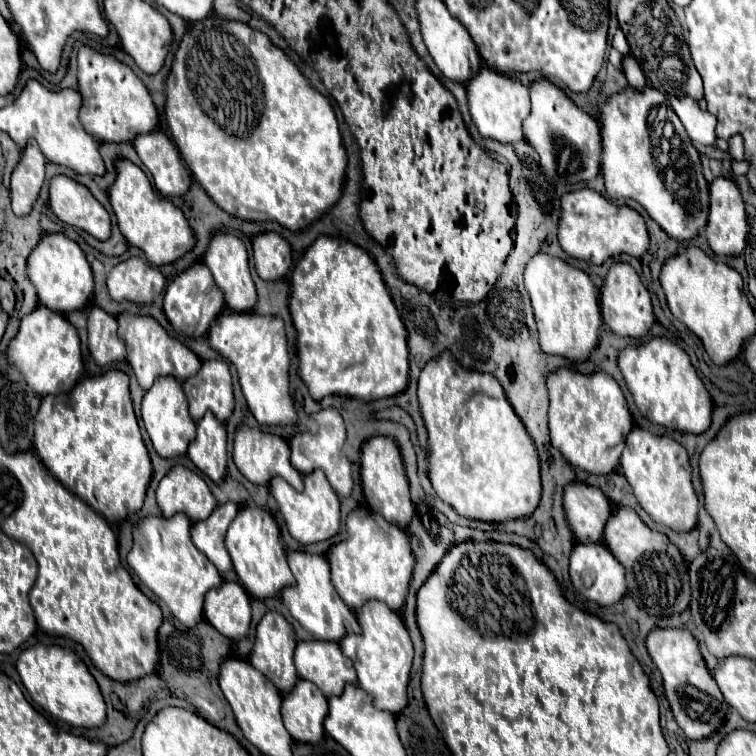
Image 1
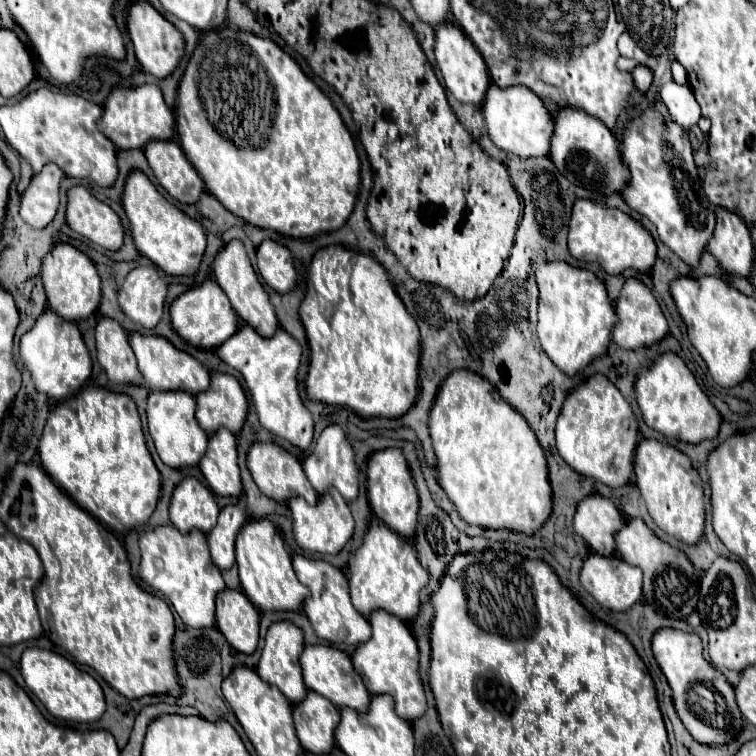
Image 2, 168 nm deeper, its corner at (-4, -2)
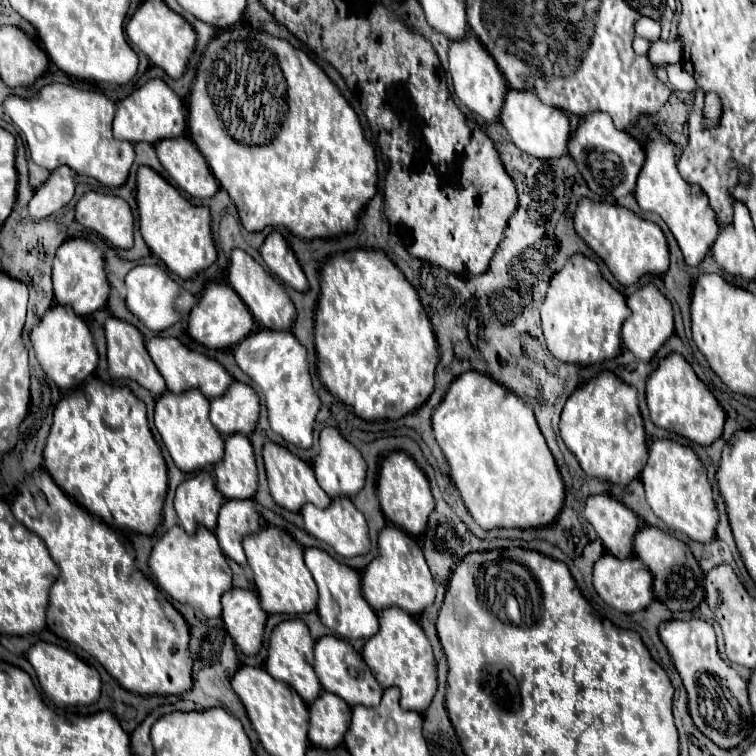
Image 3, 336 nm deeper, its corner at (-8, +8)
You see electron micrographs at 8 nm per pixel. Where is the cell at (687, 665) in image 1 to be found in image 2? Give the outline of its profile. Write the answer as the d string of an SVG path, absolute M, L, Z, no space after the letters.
M662 628L652 638L652 652L668 678L676 712L692 738L706 746L730 744L736 738L736 730L738 734L742 730L742 714L736 706L734 688L726 676L704 660L700 636L694 632Z

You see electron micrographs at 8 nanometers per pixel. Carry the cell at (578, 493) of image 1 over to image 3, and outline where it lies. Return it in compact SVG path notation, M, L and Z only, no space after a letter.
M598 494L588 496L584 514L608 552L616 558L632 554L632 536L636 534L640 522L630 508L608 494Z

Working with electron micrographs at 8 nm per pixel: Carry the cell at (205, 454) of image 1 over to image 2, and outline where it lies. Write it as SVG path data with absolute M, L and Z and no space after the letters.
M218 430L210 436L206 456L200 460L200 470L208 480L212 492L218 496L242 494L236 436L230 430Z

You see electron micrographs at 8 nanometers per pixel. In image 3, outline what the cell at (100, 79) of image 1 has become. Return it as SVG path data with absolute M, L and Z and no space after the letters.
M152 78L142 88L118 102L114 118L114 136L128 142L148 142L154 144L162 138L176 138L186 132L186 110L176 92L162 80Z

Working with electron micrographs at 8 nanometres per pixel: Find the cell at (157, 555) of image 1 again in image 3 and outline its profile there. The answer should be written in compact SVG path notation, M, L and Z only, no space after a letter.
M172 526L152 548L148 566L156 576L160 588L176 602L188 604L194 610L200 610L206 618L218 618L220 596L232 588L232 572L226 556L222 554L214 532L208 528L198 528L194 536L186 534L184 528Z

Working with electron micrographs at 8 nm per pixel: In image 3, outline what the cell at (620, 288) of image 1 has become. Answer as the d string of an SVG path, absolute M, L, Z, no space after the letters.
M644 286L636 294L626 298L632 316L622 324L622 342L624 346L638 358L638 360L652 360L652 356L658 352L658 348L670 338L674 332L674 316L672 316L672 304L666 300L666 296L656 290L654 286Z

